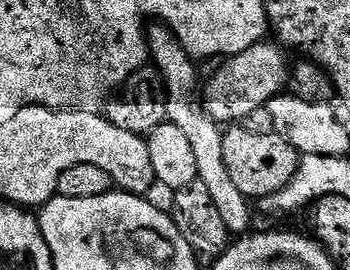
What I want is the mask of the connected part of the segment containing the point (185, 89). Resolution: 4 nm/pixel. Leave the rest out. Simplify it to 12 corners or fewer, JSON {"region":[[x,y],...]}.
{"region":[[164,25],[147,55],[165,82],[168,122],[195,149],[230,236],[253,211],[227,173],[225,131],[199,102],[198,64]]}

